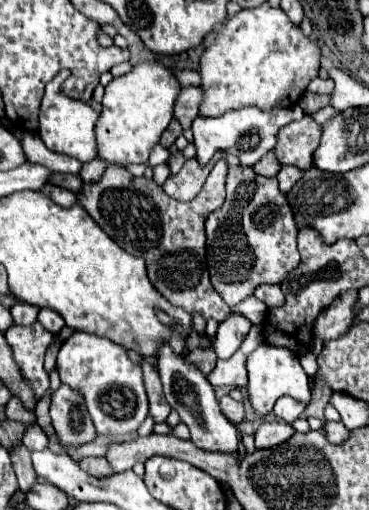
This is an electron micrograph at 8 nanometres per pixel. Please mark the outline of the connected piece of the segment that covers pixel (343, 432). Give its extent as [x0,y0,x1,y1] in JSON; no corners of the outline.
[323,422,349,444]

